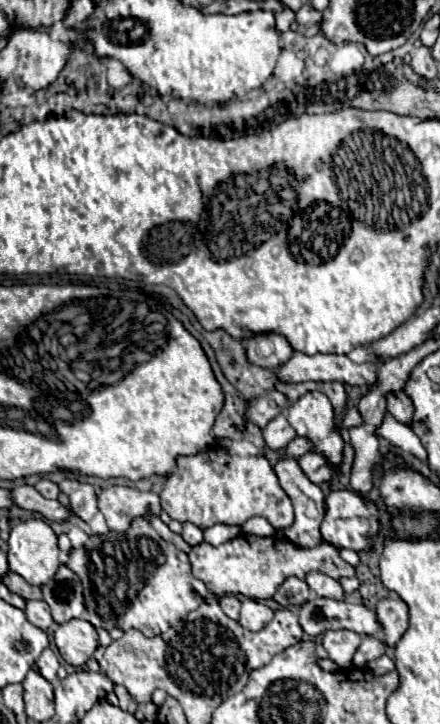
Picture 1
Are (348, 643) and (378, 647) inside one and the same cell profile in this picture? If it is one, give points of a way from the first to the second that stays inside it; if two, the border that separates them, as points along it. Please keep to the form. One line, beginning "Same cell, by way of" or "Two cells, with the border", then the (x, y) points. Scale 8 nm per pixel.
Two cells, with the border (352, 663), (352, 660), (354, 659), (354, 656), (356, 655), (356, 652), (358, 651), (358, 648), (361, 644), (361, 635)

